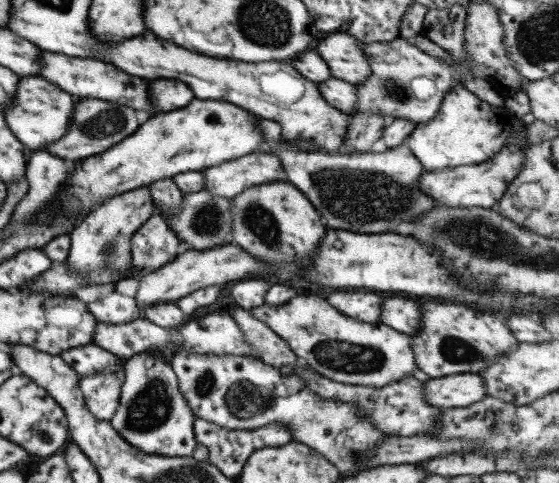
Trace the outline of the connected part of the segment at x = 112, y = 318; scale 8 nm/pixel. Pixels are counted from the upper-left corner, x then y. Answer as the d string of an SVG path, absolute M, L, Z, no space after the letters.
M113 292L109 296L87 304L98 322L119 325L142 317L134 297Z

